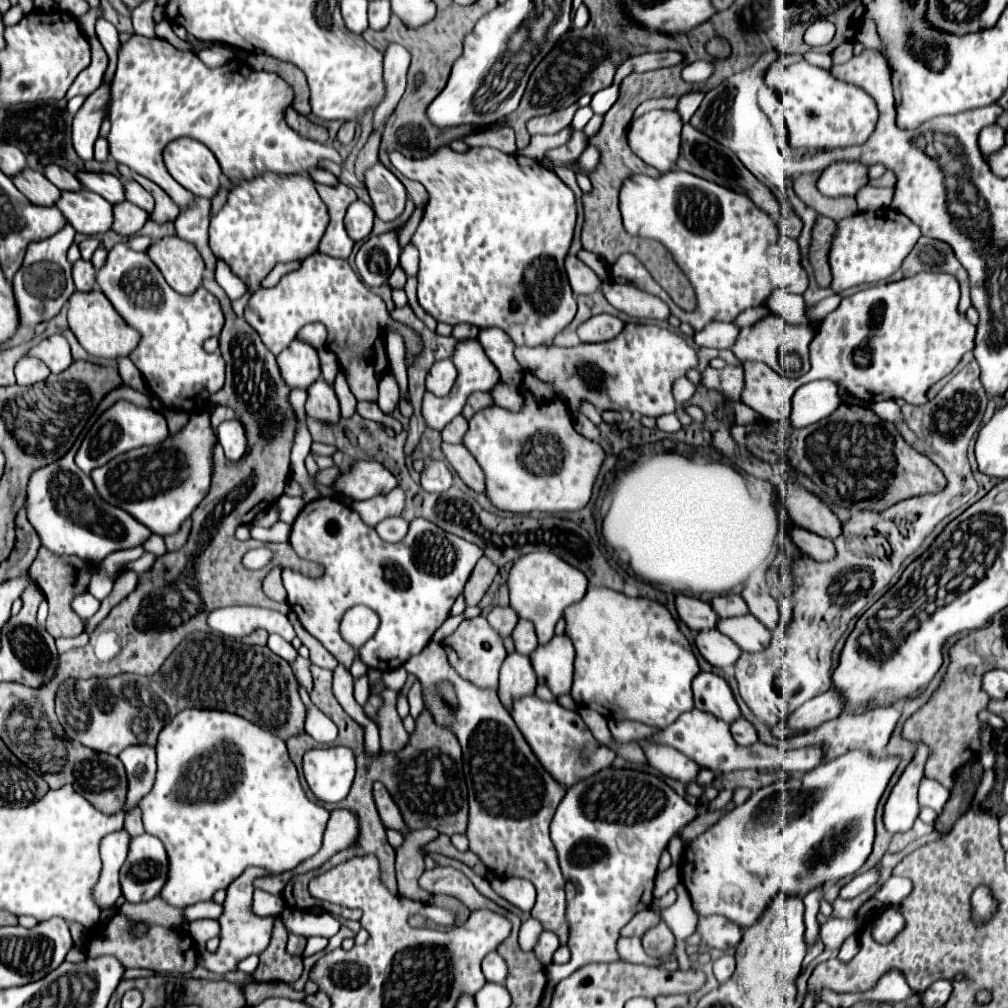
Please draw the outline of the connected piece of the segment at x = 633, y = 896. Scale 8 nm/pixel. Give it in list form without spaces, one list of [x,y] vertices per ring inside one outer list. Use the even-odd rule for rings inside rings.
[[[607,767],[567,791],[551,821],[551,841],[555,845],[559,867],[565,877],[565,901],[567,901],[565,917],[569,923],[569,941],[567,945],[561,945],[553,953],[553,963],[565,963],[565,965],[545,967],[547,989],[553,989],[561,979],[565,979],[567,975],[571,975],[573,971],[577,971],[587,963],[611,963],[619,960],[616,949],[619,931],[629,923],[629,919],[637,911],[651,907],[659,857],[667,847],[669,839],[673,837],[673,833],[681,831],[695,817],[697,809],[693,805],[689,805],[683,797],[679,797],[661,779],[641,771]]]

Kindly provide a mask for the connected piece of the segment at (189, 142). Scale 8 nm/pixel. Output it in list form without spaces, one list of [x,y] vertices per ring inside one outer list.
[[[179,137],[163,149],[171,177],[197,197],[211,199],[221,187],[221,167],[215,155],[197,139]]]

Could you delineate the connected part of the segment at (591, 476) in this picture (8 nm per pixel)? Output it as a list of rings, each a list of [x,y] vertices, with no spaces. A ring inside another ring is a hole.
[[[527,371],[523,375],[519,391],[523,395],[523,407],[519,411],[509,411],[497,405],[485,407],[483,411],[477,411],[469,419],[469,429],[463,437],[463,445],[471,451],[471,455],[485,473],[485,495],[497,509],[511,513],[531,513],[531,511],[561,513],[583,509],[591,499],[593,483],[605,459],[601,445],[585,439],[573,429],[571,411],[567,409],[567,403],[553,391],[551,383],[541,381],[539,377]],[[527,465],[537,465],[535,473],[527,469]]]

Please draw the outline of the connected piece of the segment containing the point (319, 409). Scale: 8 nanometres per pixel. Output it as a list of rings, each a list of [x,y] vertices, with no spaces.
[[[317,379],[309,391],[307,391],[307,415],[319,423],[333,425],[341,419],[339,415],[339,401],[331,385],[327,385],[323,379]]]

